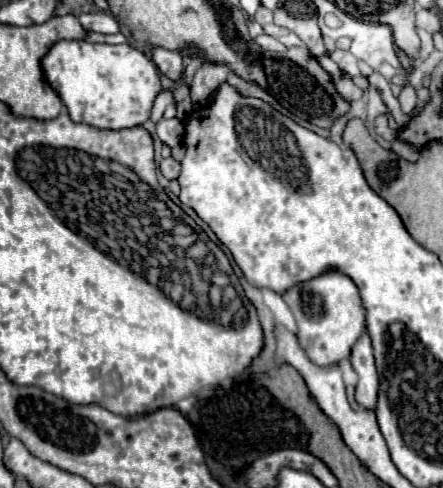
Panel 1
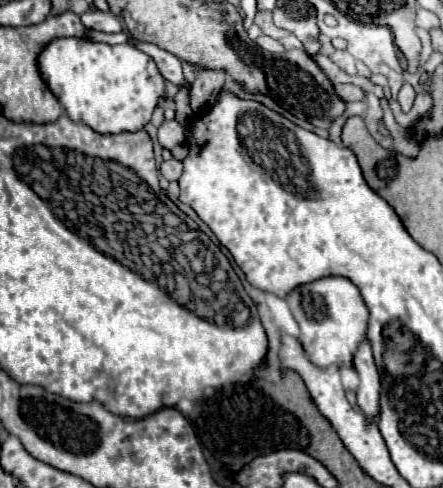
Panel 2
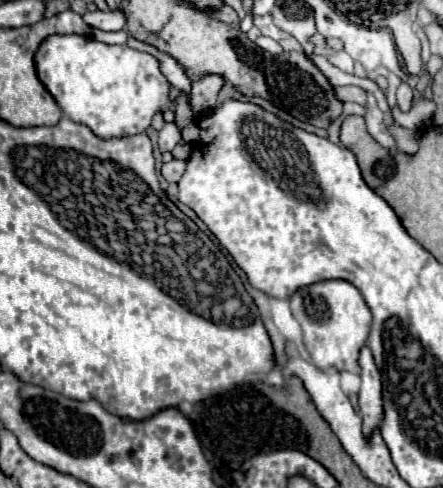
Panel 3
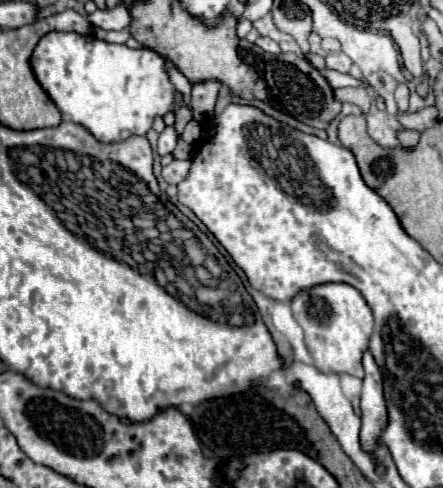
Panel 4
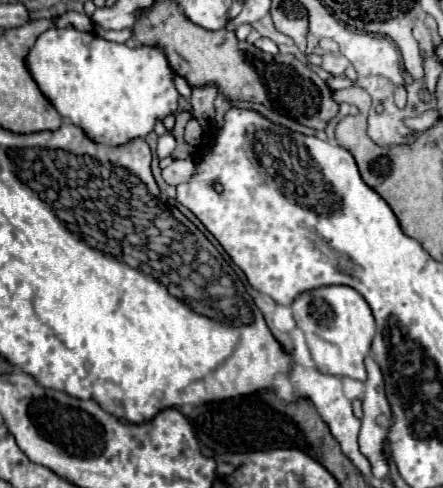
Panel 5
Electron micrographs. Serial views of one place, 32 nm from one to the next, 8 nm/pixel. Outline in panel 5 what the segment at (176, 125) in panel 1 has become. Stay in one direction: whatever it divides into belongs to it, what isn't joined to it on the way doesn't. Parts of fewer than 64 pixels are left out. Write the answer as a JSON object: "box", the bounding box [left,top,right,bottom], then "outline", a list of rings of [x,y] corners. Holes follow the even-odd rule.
{"box":[156,132,176,160],"outline":[[[166,132],[164,136],[160,136],[160,138],[158,138],[158,150],[156,150],[158,158],[162,160],[162,158],[170,156],[170,154],[172,154],[172,150],[174,150],[174,146],[176,146],[176,142],[174,142],[172,132]]]}

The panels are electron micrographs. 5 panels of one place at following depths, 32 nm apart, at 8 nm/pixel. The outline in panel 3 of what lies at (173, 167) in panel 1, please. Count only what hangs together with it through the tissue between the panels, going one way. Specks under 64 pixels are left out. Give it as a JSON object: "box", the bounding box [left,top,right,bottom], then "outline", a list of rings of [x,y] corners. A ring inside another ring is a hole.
{"box":[162,160,186,182],"outline":[[[172,160],[168,164],[162,164],[162,176],[166,178],[166,182],[178,182],[184,176],[184,168],[186,160]]]}

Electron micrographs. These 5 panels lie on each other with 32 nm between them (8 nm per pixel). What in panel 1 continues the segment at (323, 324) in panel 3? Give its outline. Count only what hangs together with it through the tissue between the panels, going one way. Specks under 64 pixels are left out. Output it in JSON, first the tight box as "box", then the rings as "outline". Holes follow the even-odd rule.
{"box":[284,272,366,366],"outline":[[[326,272],[314,280],[296,284],[284,294],[284,300],[296,318],[300,346],[318,366],[348,360],[352,344],[360,340],[360,332],[366,332],[366,316],[358,288],[348,276],[340,272]]]}

